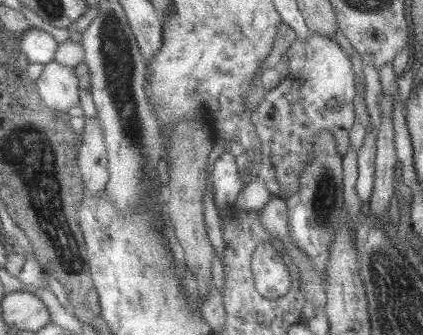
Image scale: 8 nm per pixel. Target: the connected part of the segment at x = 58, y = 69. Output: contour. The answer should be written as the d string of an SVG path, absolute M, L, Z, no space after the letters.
M53 60L36 81L43 101L53 110L69 111L79 105L80 76L76 69Z

